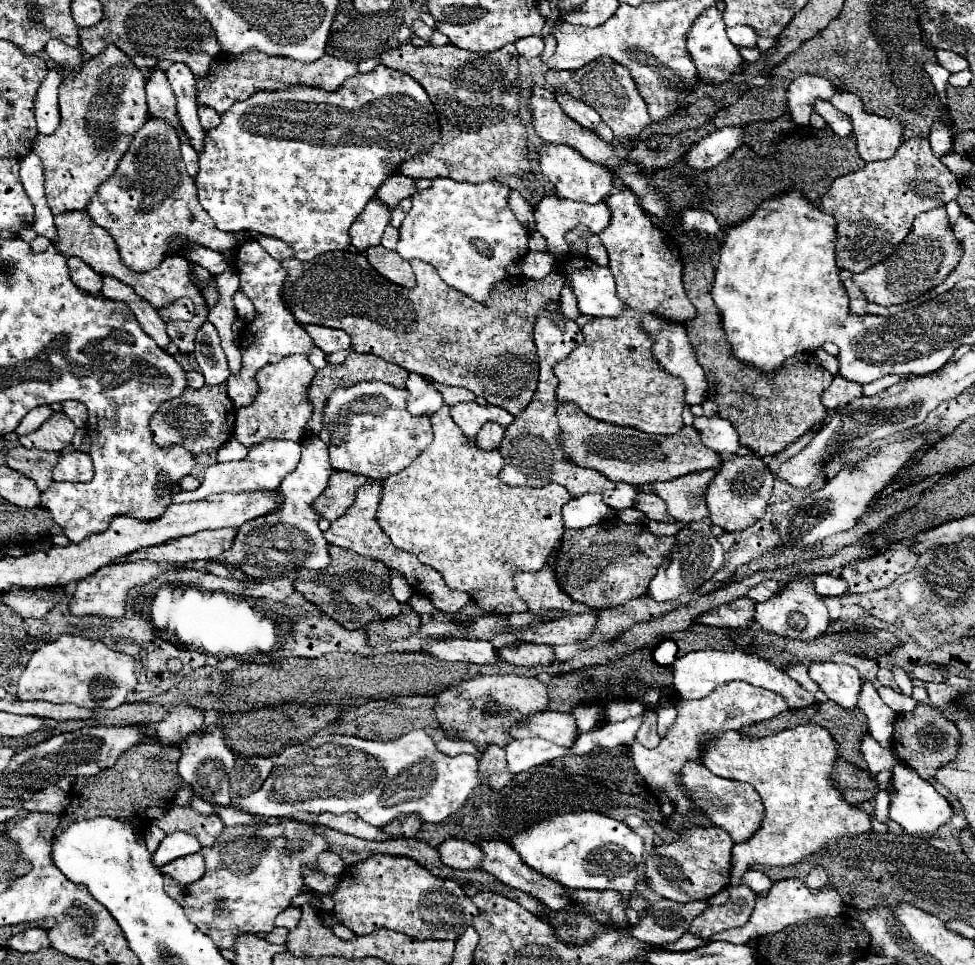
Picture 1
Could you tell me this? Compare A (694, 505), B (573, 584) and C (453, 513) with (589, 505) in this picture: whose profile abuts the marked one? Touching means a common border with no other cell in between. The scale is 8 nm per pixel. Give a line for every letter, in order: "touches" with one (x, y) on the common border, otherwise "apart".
A: apart
B: touches (591, 525)
C: touches (561, 512)

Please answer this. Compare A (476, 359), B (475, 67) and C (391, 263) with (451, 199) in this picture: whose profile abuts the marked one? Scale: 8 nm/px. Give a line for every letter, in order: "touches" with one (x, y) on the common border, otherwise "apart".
A: touches (457, 289)
B: touches (467, 181)
C: touches (401, 256)

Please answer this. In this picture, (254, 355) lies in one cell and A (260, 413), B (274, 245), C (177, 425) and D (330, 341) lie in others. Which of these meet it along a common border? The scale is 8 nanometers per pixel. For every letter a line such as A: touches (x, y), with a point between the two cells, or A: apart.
A: touches (262, 367)
B: touches (267, 251)
C: touches (229, 396)
D: touches (310, 336)

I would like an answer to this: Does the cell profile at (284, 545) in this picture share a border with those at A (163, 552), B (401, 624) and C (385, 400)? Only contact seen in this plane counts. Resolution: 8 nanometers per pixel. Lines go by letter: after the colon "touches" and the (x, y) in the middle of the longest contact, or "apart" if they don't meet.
A: touches (227, 548)
B: apart
C: touches (328, 451)

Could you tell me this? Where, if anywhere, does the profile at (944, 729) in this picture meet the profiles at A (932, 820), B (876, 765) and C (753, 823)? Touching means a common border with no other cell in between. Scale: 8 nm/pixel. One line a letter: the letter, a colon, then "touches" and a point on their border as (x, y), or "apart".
A: touches (914, 770)
B: touches (896, 753)
C: apart

